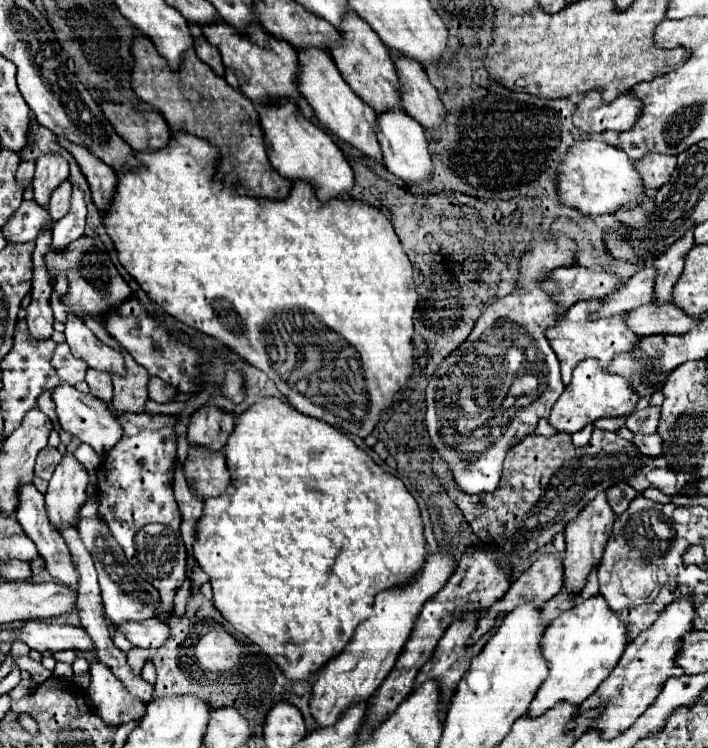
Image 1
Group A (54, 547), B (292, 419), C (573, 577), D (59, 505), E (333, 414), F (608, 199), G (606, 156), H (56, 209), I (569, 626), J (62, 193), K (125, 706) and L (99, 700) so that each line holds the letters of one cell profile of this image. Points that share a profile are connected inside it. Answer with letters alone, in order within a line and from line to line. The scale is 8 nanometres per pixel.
A
B
C
D
E
F G
H J
I
K L

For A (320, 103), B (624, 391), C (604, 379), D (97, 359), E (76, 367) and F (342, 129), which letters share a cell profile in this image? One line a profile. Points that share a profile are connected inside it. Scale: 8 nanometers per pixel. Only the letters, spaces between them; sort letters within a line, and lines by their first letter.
A F
B C
D
E

